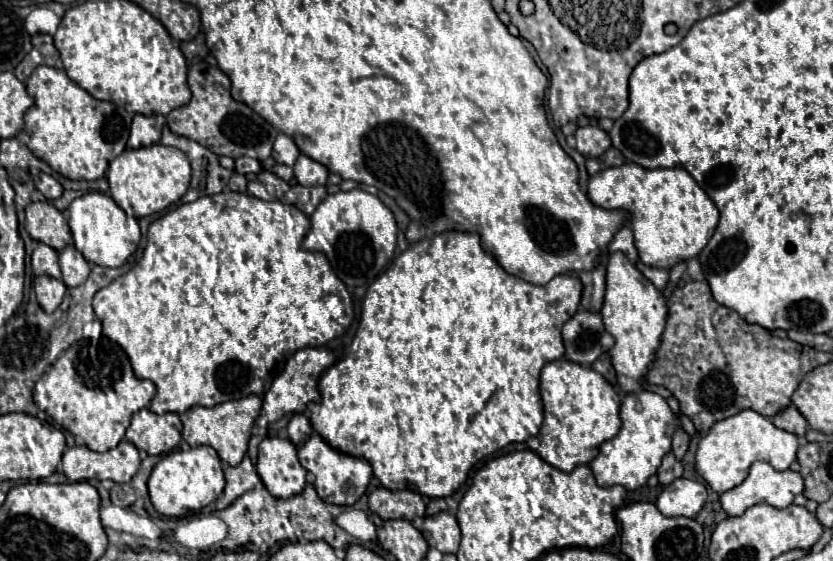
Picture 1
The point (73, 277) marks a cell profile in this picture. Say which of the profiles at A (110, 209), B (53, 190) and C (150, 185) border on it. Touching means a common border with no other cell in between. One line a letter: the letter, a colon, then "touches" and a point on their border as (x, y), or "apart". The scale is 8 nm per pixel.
A: touches (82, 254)
B: apart
C: apart

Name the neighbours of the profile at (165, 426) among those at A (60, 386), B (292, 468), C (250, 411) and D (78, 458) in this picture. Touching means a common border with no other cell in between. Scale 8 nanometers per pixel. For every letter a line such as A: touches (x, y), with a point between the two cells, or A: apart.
A: touches (130, 419)
B: apart
C: touches (181, 429)
D: touches (134, 445)

